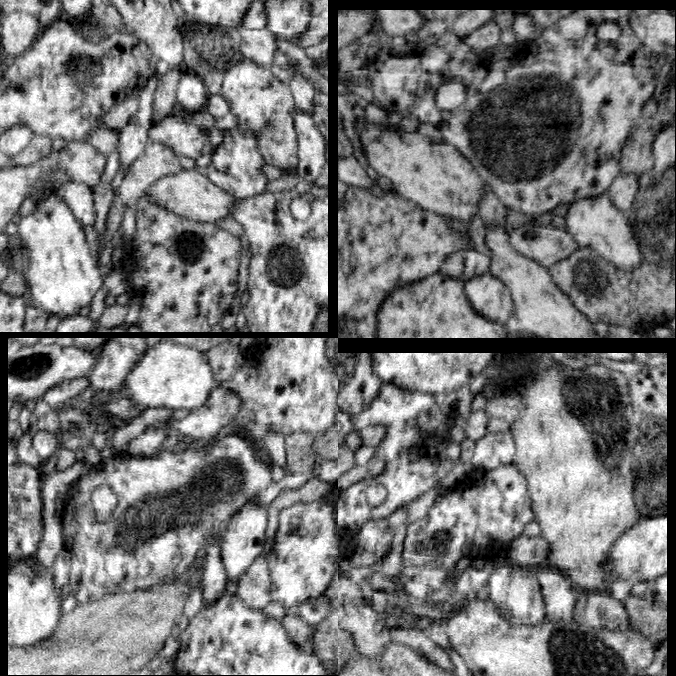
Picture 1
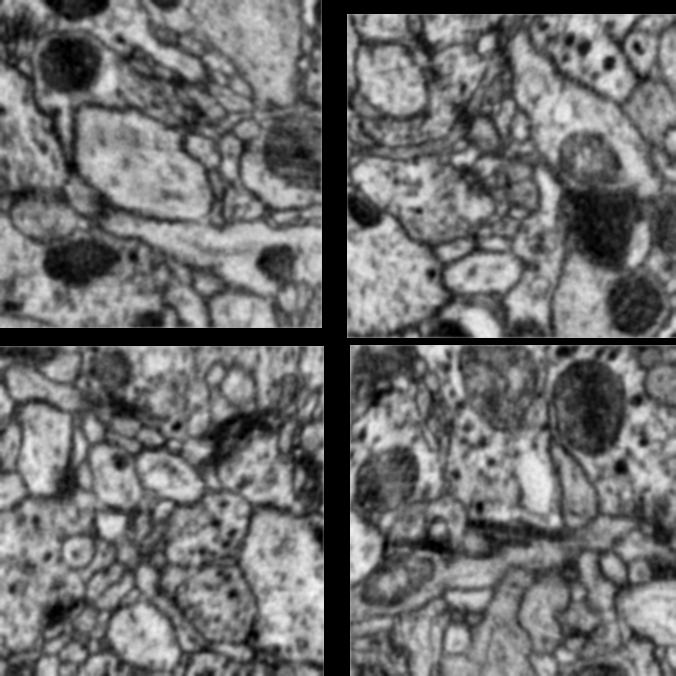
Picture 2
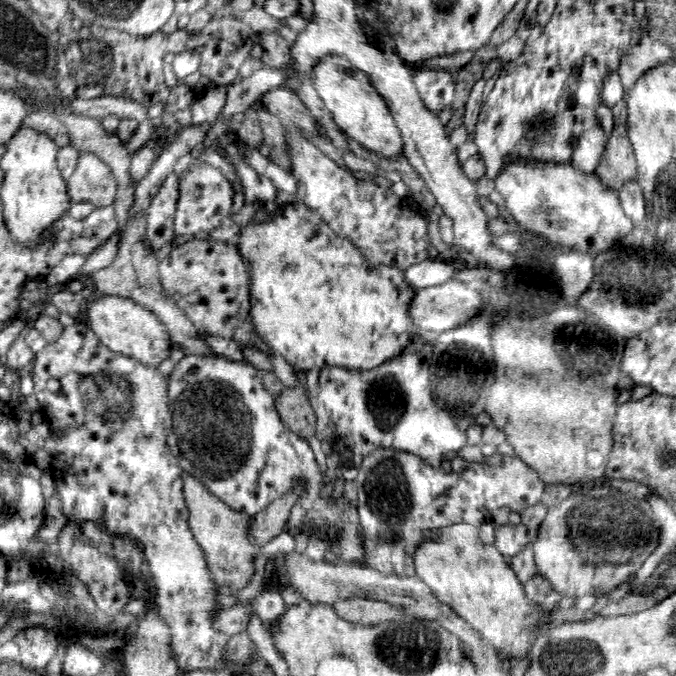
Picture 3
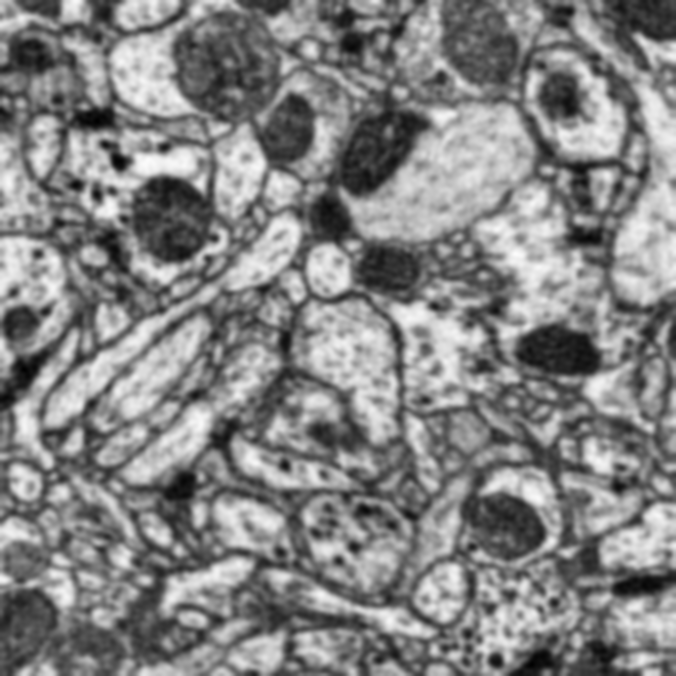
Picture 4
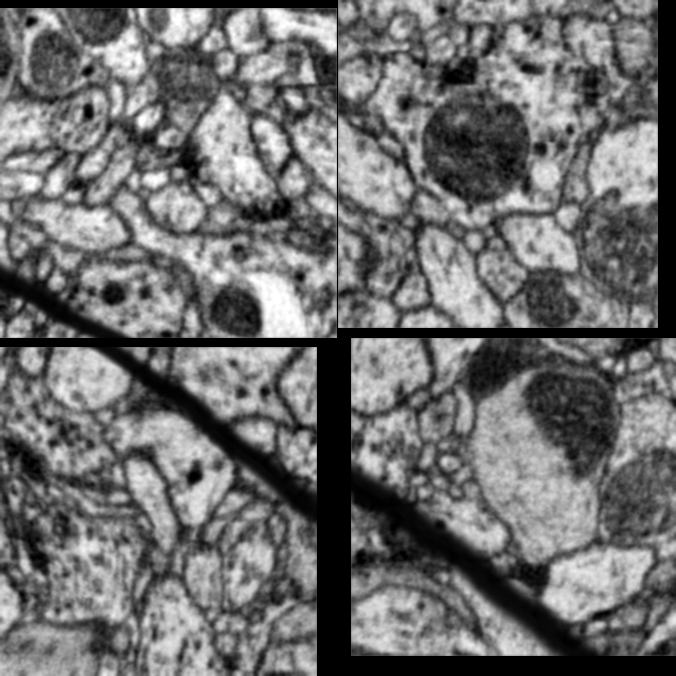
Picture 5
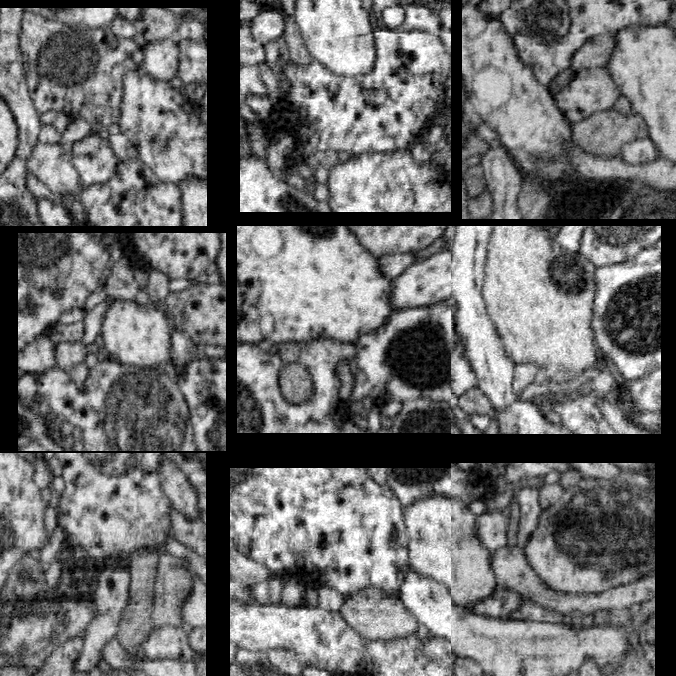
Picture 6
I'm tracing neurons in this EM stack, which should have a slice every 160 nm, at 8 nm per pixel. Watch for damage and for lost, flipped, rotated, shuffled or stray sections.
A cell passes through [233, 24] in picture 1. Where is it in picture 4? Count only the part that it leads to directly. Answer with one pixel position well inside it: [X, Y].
[16, 550]

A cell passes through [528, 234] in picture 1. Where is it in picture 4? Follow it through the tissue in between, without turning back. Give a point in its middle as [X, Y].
[280, 189]

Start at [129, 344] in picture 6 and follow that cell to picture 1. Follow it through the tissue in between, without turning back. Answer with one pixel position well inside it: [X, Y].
[175, 378]

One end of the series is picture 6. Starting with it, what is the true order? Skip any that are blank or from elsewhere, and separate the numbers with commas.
6, 2, 3, 4, 5, 1

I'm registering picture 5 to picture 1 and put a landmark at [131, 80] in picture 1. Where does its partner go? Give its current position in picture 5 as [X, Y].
[93, 117]

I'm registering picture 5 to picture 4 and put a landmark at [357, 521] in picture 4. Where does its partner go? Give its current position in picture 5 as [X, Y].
[153, 327]

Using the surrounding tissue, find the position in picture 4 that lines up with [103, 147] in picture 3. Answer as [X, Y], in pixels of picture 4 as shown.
[201, 653]

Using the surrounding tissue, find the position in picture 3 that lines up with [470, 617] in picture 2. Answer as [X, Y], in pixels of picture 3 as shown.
[82, 639]

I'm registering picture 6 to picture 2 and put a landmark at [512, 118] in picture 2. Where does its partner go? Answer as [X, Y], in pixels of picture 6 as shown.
[474, 119]

